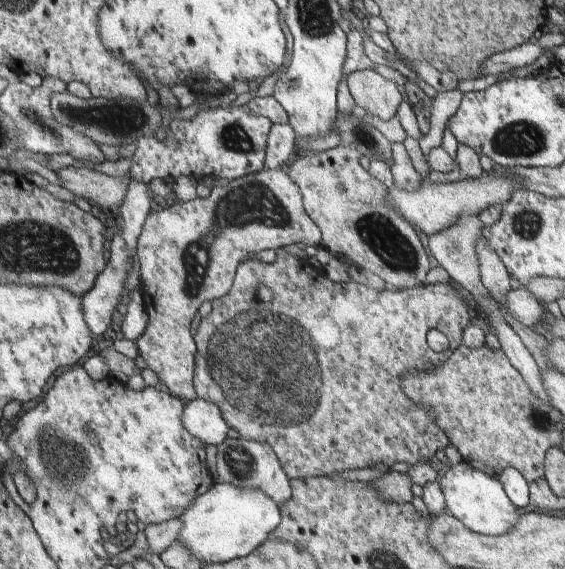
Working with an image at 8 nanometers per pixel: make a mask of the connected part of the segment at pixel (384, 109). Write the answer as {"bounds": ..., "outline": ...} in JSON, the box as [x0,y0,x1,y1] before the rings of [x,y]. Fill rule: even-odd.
{"bounds":[347,69,406,120],"outline":[[[374,69],[350,73],[347,86],[355,104],[381,120],[394,118],[400,102],[406,101],[402,88]]]}

